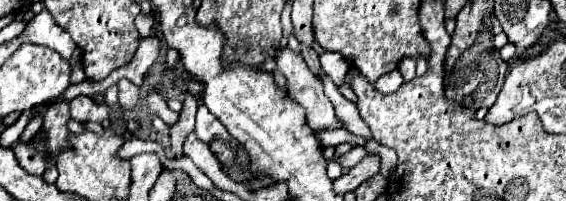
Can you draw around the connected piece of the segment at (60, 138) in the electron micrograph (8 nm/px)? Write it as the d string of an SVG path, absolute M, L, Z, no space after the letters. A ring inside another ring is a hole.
M61 100L61 102L37 106L35 112L33 112L33 118L35 116L43 118L43 126L33 136L29 146L35 148L37 154L43 156L43 160L45 160L45 172L41 176L43 182L55 184L55 180L57 180L55 160L61 152L65 152L69 148L69 142L71 142L71 136L73 136L71 130L67 128L67 124L71 120L69 102Z

